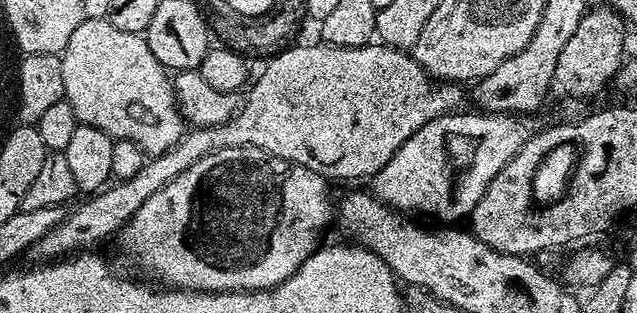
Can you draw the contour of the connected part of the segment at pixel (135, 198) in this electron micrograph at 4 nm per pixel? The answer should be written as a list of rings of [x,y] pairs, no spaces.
[[[327,43],[316,45],[296,45],[293,49],[281,48],[267,62],[268,65],[260,73],[260,78],[251,82],[244,97],[244,106],[226,123],[214,127],[192,127],[178,139],[174,147],[165,153],[155,154],[145,160],[143,167],[128,181],[109,184],[95,195],[89,196],[85,205],[69,212],[58,227],[54,227],[40,240],[38,252],[44,259],[63,259],[77,251],[89,250],[95,241],[103,237],[119,234],[129,219],[136,214],[138,207],[154,195],[154,191],[162,191],[166,183],[178,179],[182,171],[194,167],[198,159],[206,159],[206,155],[217,153],[230,147],[258,147],[278,159],[286,159],[292,165],[301,165],[325,179],[336,181],[356,181],[359,177],[371,179],[376,176],[390,159],[394,159],[394,151],[418,131],[418,127],[426,127],[430,119],[438,119],[444,113],[455,113],[461,108],[464,93],[459,84],[441,83],[429,76],[426,69],[419,65],[411,52],[395,49],[383,43],[369,43],[362,47],[338,47]]]

